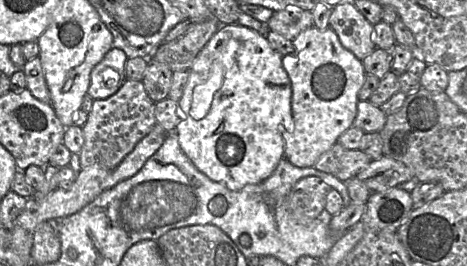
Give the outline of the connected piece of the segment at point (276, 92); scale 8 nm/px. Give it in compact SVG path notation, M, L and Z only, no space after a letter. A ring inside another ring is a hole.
M224 25L200 51L189 70L188 82L178 102L180 121L177 124L176 131L179 135L180 147L199 171L211 180L224 184L232 191L238 191L247 184L258 184L266 180L273 174L284 157L286 137L293 130L294 120L292 115L292 86L283 67L282 59L283 56L270 46L266 33L259 33L241 25Z

